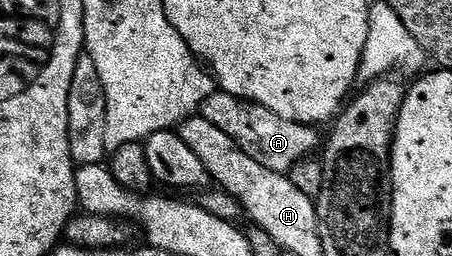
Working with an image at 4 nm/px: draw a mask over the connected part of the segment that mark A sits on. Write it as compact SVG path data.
M216 92L205 100L201 117L209 120L209 124L221 128L225 136L229 136L245 152L245 156L253 156L257 164L265 168L273 168L273 172L287 174L303 158L312 157L320 149L321 134L314 126L303 126L293 120L285 120L285 116L277 116L277 112L269 112L269 108L258 106L256 102L246 102L232 94Z

